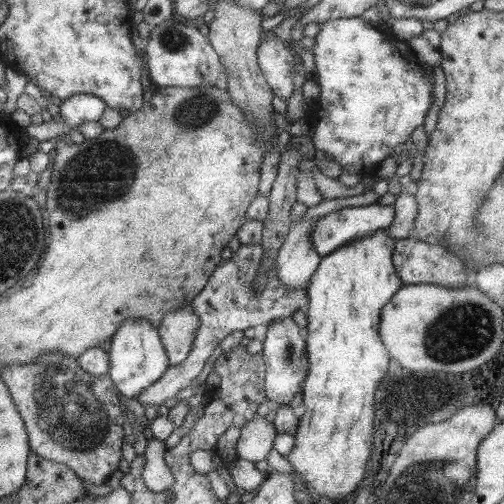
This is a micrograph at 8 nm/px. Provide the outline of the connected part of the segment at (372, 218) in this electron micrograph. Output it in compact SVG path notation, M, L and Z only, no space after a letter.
M377 202L367 206L345 207L317 220L311 233L311 242L314 251L324 258L338 248L348 245L351 240L365 238L376 230L387 230L392 220L394 220L394 204L380 205Z

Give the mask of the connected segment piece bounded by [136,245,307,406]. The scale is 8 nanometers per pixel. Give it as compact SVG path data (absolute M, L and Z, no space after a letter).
M242 245L229 260L222 260L219 263L216 271L208 280L208 284L191 303L194 313L200 317L200 326L196 330L196 338L194 338L188 358L185 358L182 364L170 367L160 381L154 382L136 396L142 406L152 404L160 406L168 398L176 397L180 390L188 387L194 388L198 376L204 370L213 350L221 345L222 340L232 332L269 325L270 322L280 320L284 316L292 316L296 310L307 304L306 288L288 289L278 277L276 265L265 273L268 279L264 283L264 289L260 293L256 293L254 280L256 280L257 271L264 258L264 252L261 245Z

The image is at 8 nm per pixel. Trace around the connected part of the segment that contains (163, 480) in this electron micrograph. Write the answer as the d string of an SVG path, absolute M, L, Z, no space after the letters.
M152 438L146 442L142 480L146 488L155 493L168 490L174 483L174 476L165 461L166 451L165 441Z

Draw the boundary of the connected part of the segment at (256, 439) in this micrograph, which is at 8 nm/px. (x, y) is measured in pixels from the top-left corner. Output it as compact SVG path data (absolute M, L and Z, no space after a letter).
M254 417L242 427L240 438L237 441L237 458L253 463L264 460L274 446L276 427L265 417Z

